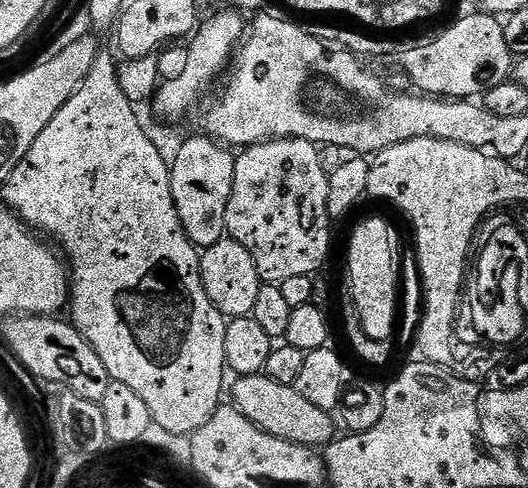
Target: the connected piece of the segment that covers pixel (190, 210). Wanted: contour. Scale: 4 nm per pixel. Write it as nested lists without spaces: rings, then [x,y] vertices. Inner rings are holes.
[[[205,133],[186,139],[178,147],[170,163],[172,201],[176,201],[176,213],[184,225],[184,233],[195,247],[205,249],[227,238],[226,218],[228,197],[232,197],[235,152]]]

